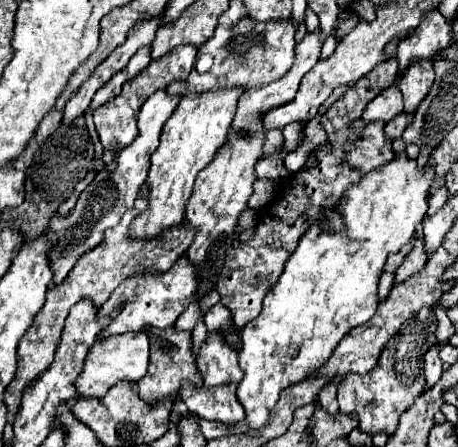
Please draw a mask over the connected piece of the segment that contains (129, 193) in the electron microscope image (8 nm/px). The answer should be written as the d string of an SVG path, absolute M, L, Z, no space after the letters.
M164 89L150 95L138 113L138 135L136 135L134 143L130 143L128 147L124 147L120 151L116 171L114 173L98 173L94 177L94 181L86 187L86 191L80 193L74 213L66 219L54 217L50 221L50 229L54 229L54 233L58 237L58 243L50 251L50 263L54 267L54 283L56 285L64 281L64 277L76 265L78 257L82 253L90 251L92 247L96 247L102 241L104 231L108 227L116 227L118 221L122 219L122 215L130 207L134 207L136 193L138 193L140 185L146 181L146 175L150 169L150 155L156 151L156 147L160 143L162 127L168 121L168 117L174 113L178 103L180 103L180 97L170 97Z

